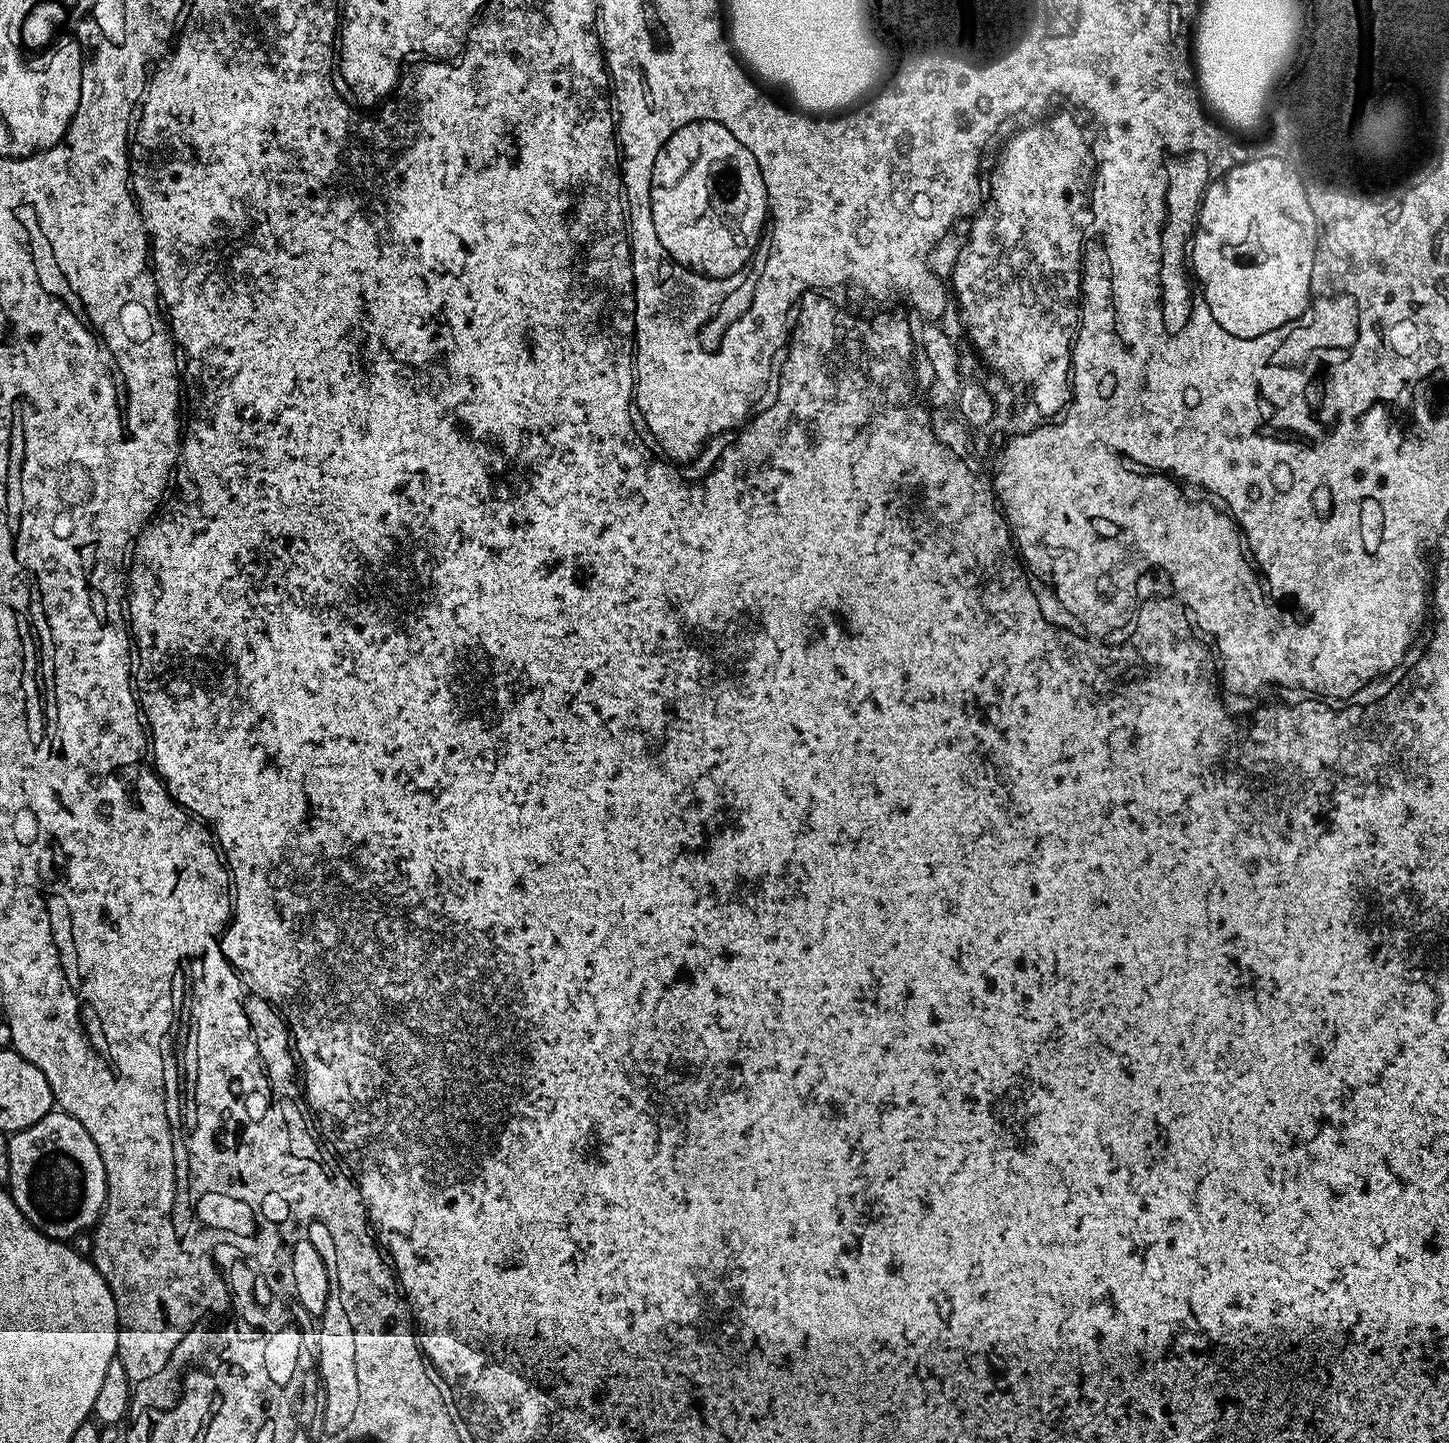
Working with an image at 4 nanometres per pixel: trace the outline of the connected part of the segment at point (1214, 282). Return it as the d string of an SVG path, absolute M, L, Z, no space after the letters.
M1263 156L1260 160L1251 160L1245 164L1234 166L1220 179L1213 180L1204 192L1204 201L1200 203L1198 226L1200 227L1200 236L1199 243L1196 244L1196 268L1199 268L1202 288L1209 292L1206 300L1212 300L1210 314L1216 314L1214 322L1218 322L1224 332L1234 334L1236 338L1254 338L1258 334L1266 334L1270 330L1283 330L1288 322L1298 319L1306 312L1311 298L1311 270L1314 267L1320 228L1316 224L1313 211L1310 210L1309 199L1306 198L1306 190L1300 180L1300 175L1290 167L1287 160Z

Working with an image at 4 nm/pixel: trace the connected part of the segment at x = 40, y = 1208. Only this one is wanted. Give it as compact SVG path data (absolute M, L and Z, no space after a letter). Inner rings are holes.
M59 1110L47 1112L41 1120L34 1122L34 1126L30 1126L21 1132L11 1133L8 1136L8 1149L10 1150L10 1178L8 1179L7 1187L12 1193L12 1200L18 1206L18 1210L22 1210L22 1214L33 1226L42 1234L49 1236L50 1239L65 1242L71 1241L72 1237L77 1236L79 1232L95 1229L96 1221L104 1215L104 1203L108 1193L106 1166L102 1166L102 1154L98 1154L98 1146L94 1146L94 1138L90 1138L90 1134L86 1134L86 1126L82 1126L82 1122L78 1122L78 1118Z

